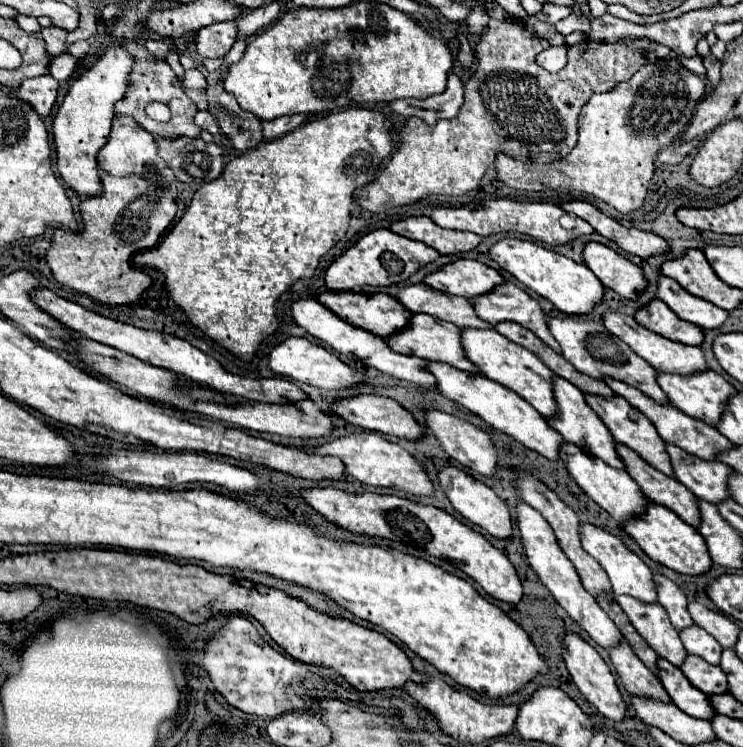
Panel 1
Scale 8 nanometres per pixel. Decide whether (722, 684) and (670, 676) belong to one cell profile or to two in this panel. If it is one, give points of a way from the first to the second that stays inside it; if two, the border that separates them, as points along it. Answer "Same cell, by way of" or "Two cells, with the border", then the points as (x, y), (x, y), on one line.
Two cells, with the border (680, 668), (696, 689), (709, 696)

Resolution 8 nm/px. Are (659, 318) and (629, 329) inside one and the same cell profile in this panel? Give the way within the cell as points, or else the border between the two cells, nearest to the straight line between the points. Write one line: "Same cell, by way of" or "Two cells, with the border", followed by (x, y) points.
Two cells, with the border (634, 316), (634, 319), (642, 327), (658, 333), (658, 335), (670, 341), (689, 346), (700, 346)

